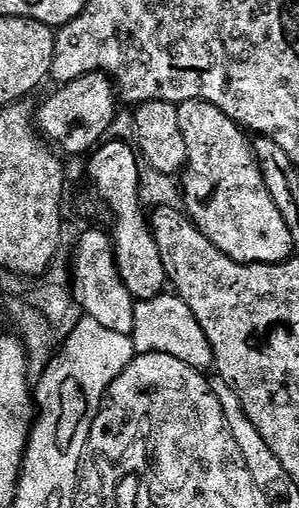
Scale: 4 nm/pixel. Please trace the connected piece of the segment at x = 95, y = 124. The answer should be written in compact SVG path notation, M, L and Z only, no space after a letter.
M86 74L77 80L60 85L56 90L59 91L52 98L44 100L43 107L38 107L39 133L48 143L58 147L64 155L90 155L108 137L107 129L115 122L117 91L114 82L106 74Z

